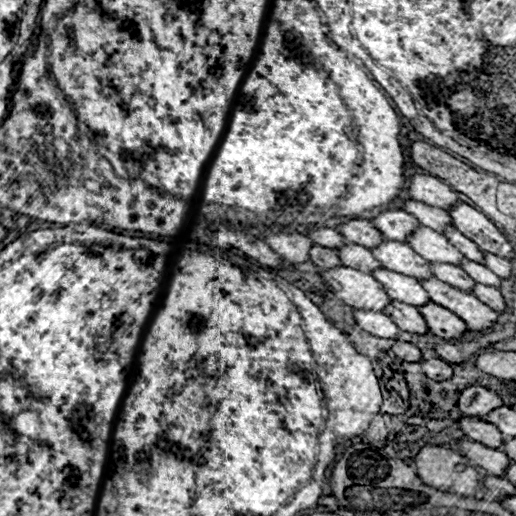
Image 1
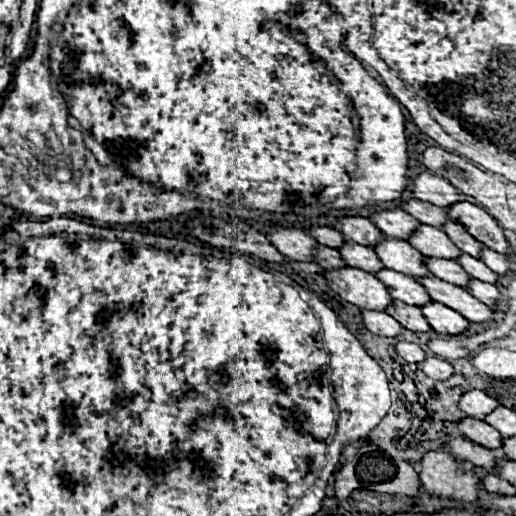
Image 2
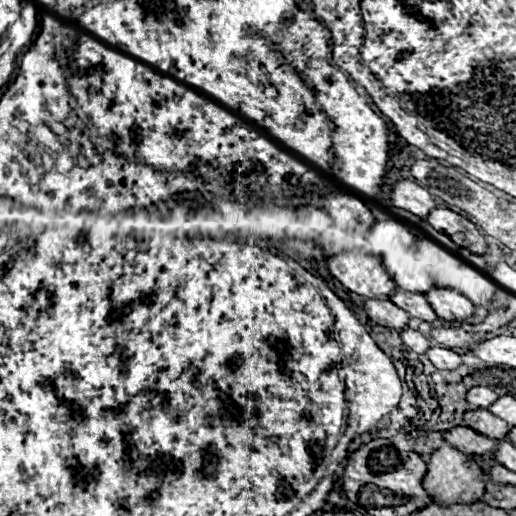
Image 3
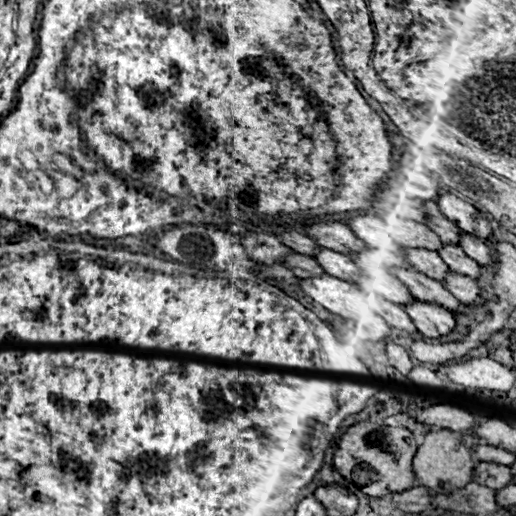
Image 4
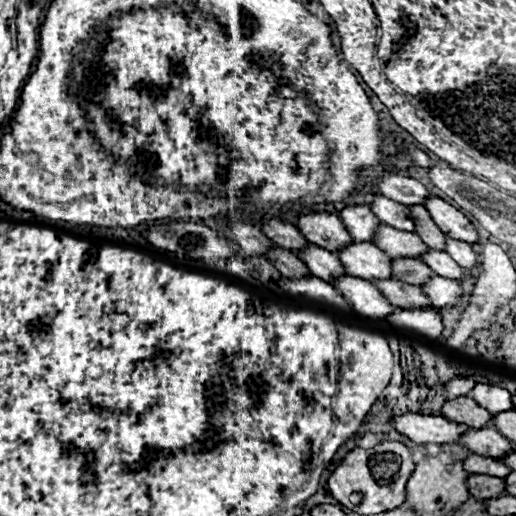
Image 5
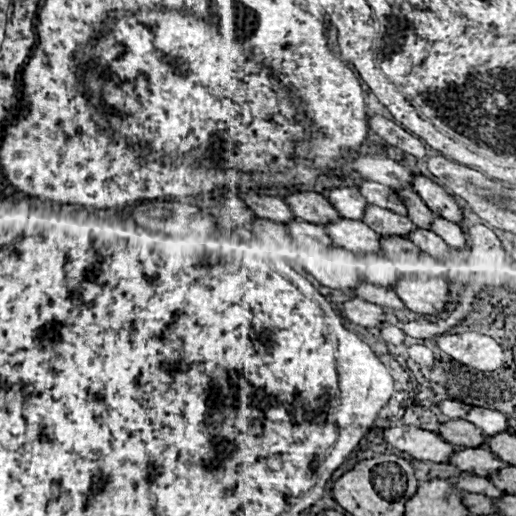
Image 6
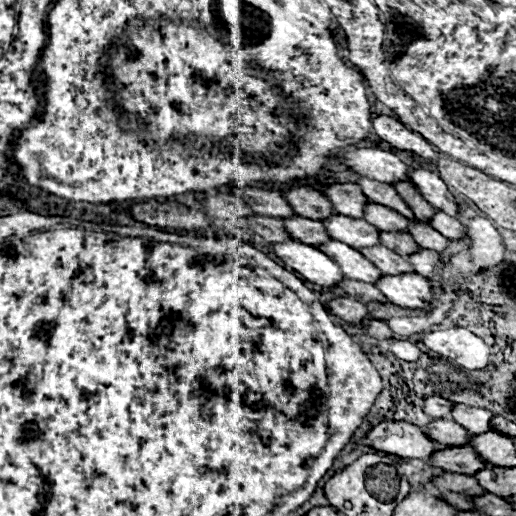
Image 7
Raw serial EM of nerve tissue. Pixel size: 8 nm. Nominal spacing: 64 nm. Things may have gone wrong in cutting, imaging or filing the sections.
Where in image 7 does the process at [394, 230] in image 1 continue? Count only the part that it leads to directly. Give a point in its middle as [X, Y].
[349, 200]

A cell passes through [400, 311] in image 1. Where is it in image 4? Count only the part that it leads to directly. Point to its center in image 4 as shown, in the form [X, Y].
[396, 315]

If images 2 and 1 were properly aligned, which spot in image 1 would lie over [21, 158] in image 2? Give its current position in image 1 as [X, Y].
[36, 163]

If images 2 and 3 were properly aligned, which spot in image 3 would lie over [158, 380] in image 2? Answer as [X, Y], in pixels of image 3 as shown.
[169, 373]

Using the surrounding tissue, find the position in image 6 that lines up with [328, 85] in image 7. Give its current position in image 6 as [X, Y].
[320, 84]

